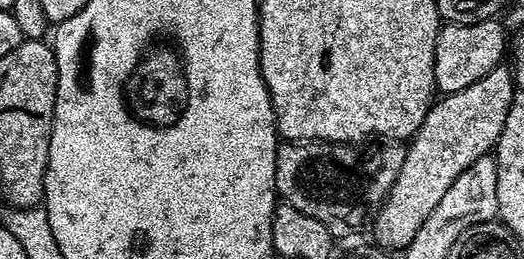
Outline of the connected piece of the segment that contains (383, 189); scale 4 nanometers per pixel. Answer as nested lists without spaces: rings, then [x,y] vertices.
[[[308,140],[306,142],[283,142],[275,152],[275,191],[278,199],[282,203],[293,206],[293,210],[301,210],[301,214],[309,214],[309,218],[317,218],[325,230],[329,230],[332,236],[342,238],[342,236],[351,236],[363,223],[370,221],[374,213],[378,212],[380,204],[389,194],[393,182],[401,174],[401,166],[405,162],[406,147],[399,142],[375,142],[372,148],[363,148],[367,146],[352,147],[350,144],[329,144],[326,140]]]

